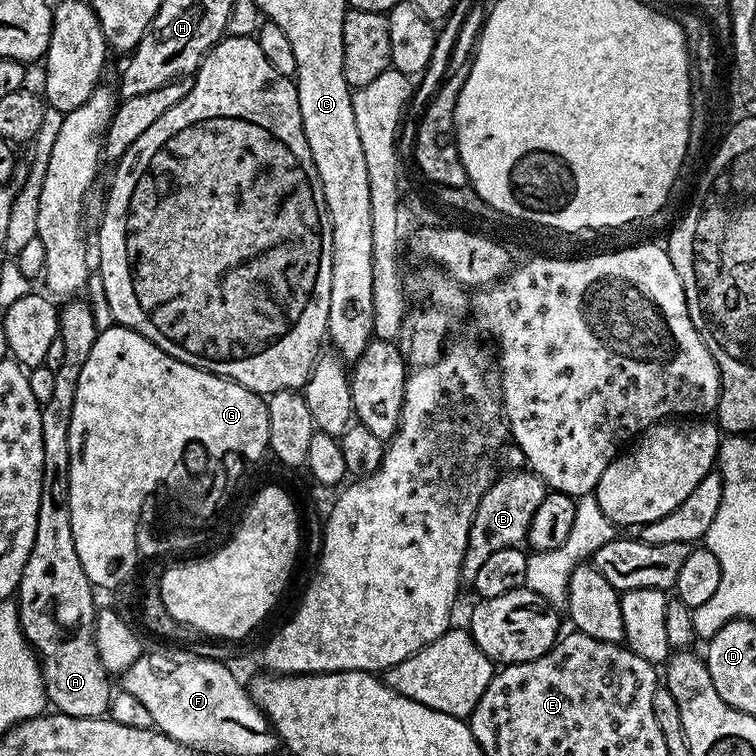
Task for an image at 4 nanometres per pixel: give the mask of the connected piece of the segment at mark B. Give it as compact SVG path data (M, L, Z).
M516 470L508 475L512 476L501 475L492 481L486 494L482 494L478 502L478 510L474 510L466 554L462 558L461 585L475 585L478 569L490 559L490 554L523 545L528 539L528 527L532 525L534 514L542 506L546 485L543 478L531 470Z

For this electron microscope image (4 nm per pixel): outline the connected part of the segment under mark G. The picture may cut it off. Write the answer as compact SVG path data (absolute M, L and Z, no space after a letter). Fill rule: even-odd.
M111 326L97 331L94 350L90 350L90 358L86 358L86 366L82 366L82 374L78 374L78 390L74 394L74 414L70 418L70 530L74 534L74 550L78 550L78 562L82 562L82 570L86 570L86 578L97 588L116 588L136 568L138 551L135 542L135 532L142 523L142 513L145 506L141 503L144 493L172 468L180 456L185 441L202 440L213 450L235 449L240 458L260 460L269 451L268 435L270 422L268 421L268 405L263 395L251 392L246 386L235 384L224 376L215 372L207 372L201 368L190 366L186 362L178 362L170 354L166 354L154 342L150 342L142 334L129 328Z

